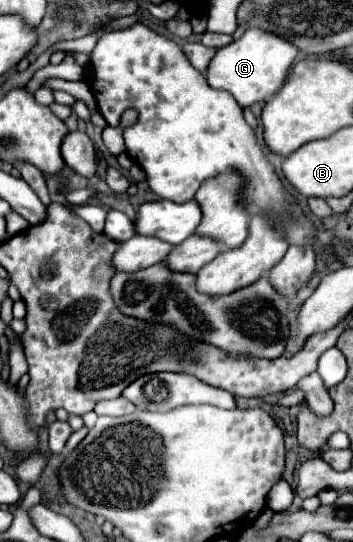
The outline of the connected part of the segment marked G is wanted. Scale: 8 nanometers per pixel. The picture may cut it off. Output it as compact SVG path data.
M248 29L240 39L216 51L204 77L212 89L224 89L238 101L240 107L250 107L252 103L268 99L282 87L282 81L286 79L296 53L298 51L294 45L282 37L260 29Z

